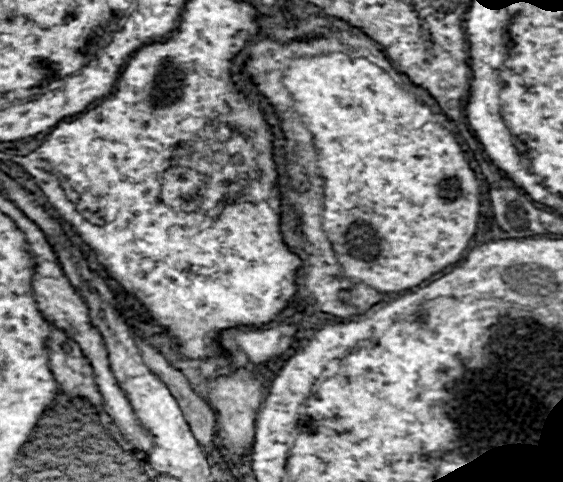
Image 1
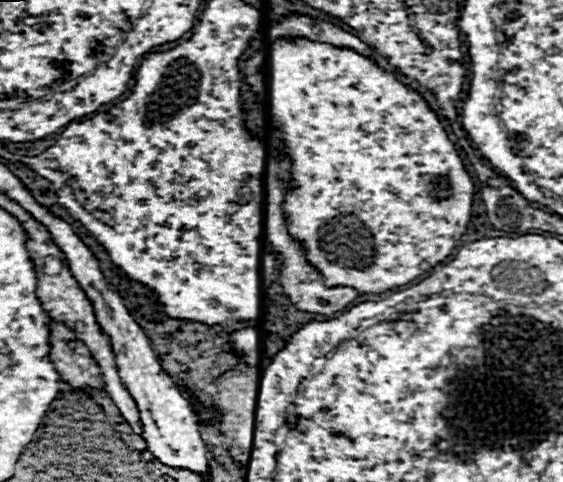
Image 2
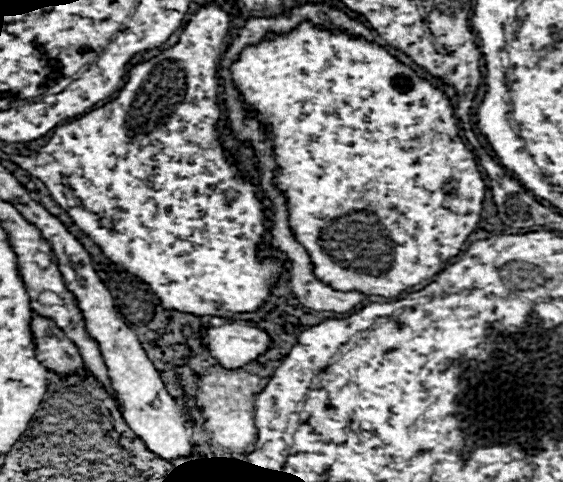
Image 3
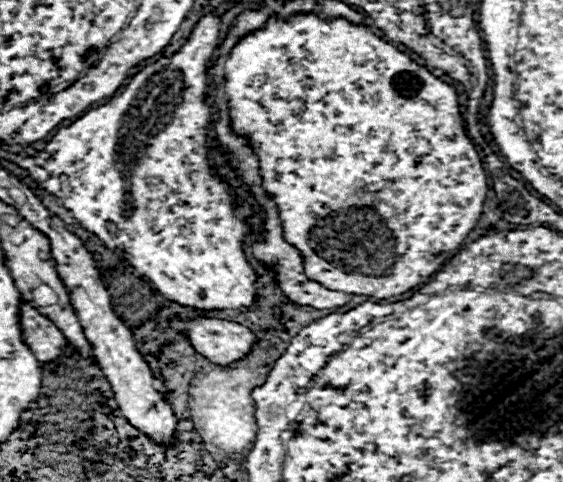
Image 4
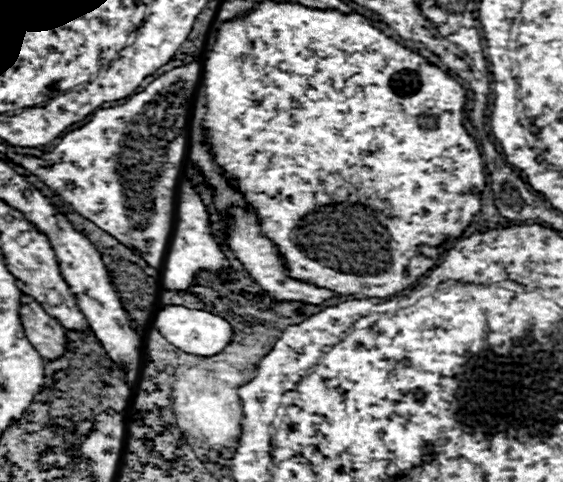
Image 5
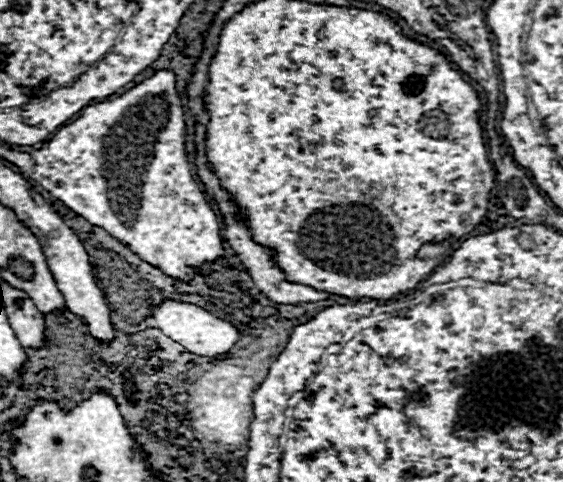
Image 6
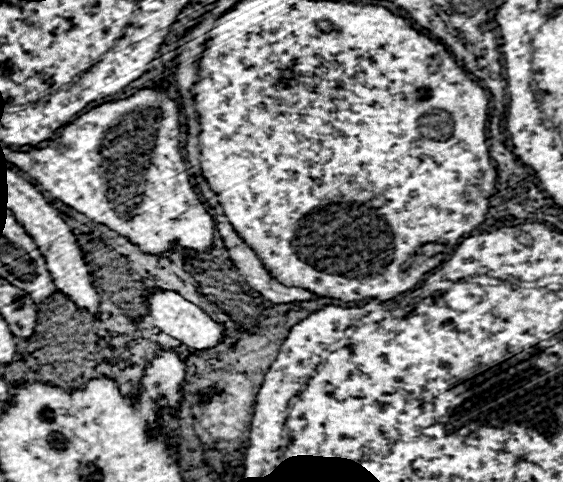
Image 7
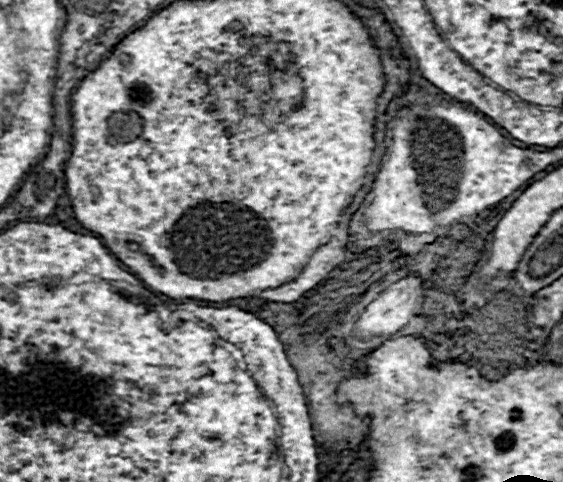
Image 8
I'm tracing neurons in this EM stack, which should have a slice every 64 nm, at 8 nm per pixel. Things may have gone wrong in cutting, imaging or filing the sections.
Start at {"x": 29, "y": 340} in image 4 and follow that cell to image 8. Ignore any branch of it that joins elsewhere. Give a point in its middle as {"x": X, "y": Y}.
{"x": 550, "y": 304}

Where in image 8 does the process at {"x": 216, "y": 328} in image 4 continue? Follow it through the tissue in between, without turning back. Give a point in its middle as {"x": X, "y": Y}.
{"x": 399, "y": 304}

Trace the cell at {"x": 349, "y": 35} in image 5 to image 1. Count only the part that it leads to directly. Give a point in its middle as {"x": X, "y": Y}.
{"x": 399, "y": 204}

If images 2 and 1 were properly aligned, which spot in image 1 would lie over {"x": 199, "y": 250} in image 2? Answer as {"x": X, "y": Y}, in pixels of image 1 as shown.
{"x": 187, "y": 249}

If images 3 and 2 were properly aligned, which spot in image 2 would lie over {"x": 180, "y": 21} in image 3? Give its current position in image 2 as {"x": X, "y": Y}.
{"x": 194, "y": 22}

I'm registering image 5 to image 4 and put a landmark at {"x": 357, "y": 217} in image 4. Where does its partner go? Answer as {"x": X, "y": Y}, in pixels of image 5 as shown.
{"x": 350, "y": 215}

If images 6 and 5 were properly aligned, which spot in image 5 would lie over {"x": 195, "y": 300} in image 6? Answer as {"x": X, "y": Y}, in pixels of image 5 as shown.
{"x": 179, "y": 295}

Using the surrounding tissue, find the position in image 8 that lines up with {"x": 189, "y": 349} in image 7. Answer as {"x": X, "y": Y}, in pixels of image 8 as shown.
{"x": 373, "y": 349}

